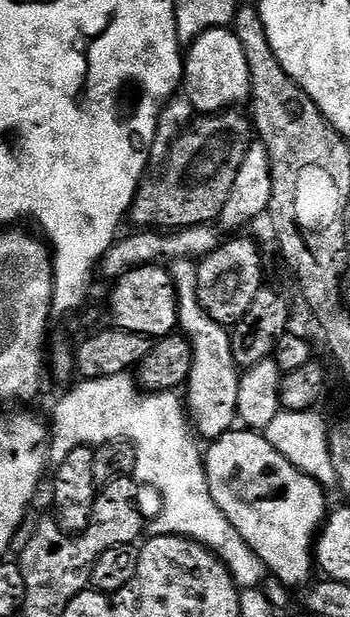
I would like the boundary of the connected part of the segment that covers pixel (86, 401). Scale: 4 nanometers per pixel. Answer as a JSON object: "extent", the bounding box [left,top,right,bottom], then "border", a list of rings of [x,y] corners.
{"extent":[47,372,267,590],"border":[[[132,372],[111,375],[94,381],[81,379],[76,383],[78,385],[74,389],[67,390],[58,399],[57,406],[53,409],[53,425],[51,421],[50,442],[47,446],[48,462],[52,466],[59,466],[75,447],[83,445],[96,447],[105,445],[108,441],[130,441],[133,444],[133,450],[137,452],[137,466],[133,469],[132,476],[142,486],[150,485],[161,496],[161,514],[154,521],[152,518],[152,532],[159,537],[190,537],[205,548],[213,550],[213,554],[222,561],[233,576],[233,582],[238,590],[264,586],[265,577],[267,578],[264,563],[255,555],[255,551],[251,551],[251,547],[239,535],[239,531],[233,529],[227,515],[219,511],[215,499],[207,496],[202,454],[192,453],[189,450],[195,448],[199,441],[191,428],[191,421],[187,416],[182,398],[180,401],[177,398],[178,394],[173,391],[168,393],[142,391]]]}

